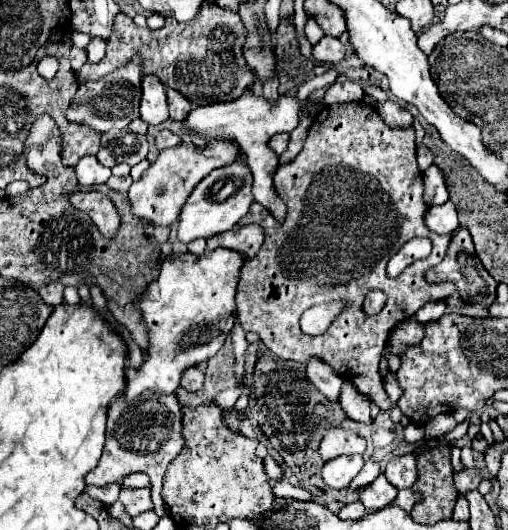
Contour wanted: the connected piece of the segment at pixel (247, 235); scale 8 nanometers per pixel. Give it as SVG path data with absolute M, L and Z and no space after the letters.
M245 225L245 227L233 227L231 231L219 233L207 241L207 249L231 249L245 257L245 261L251 261L263 243L263 229L257 225Z

